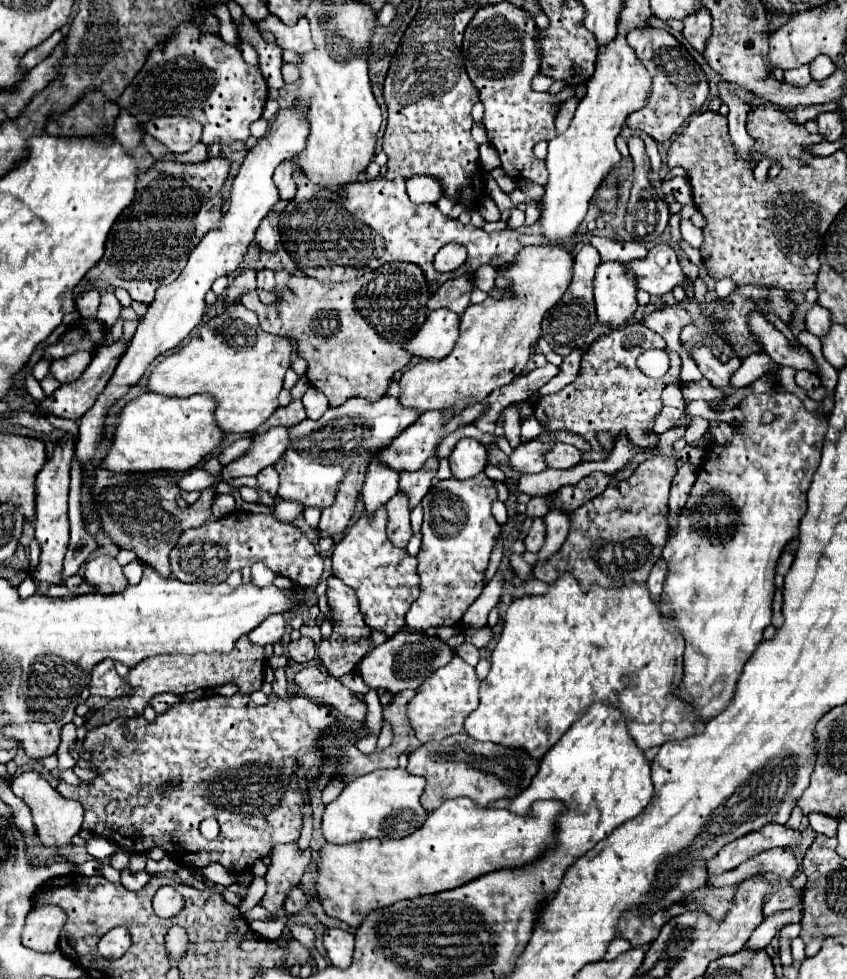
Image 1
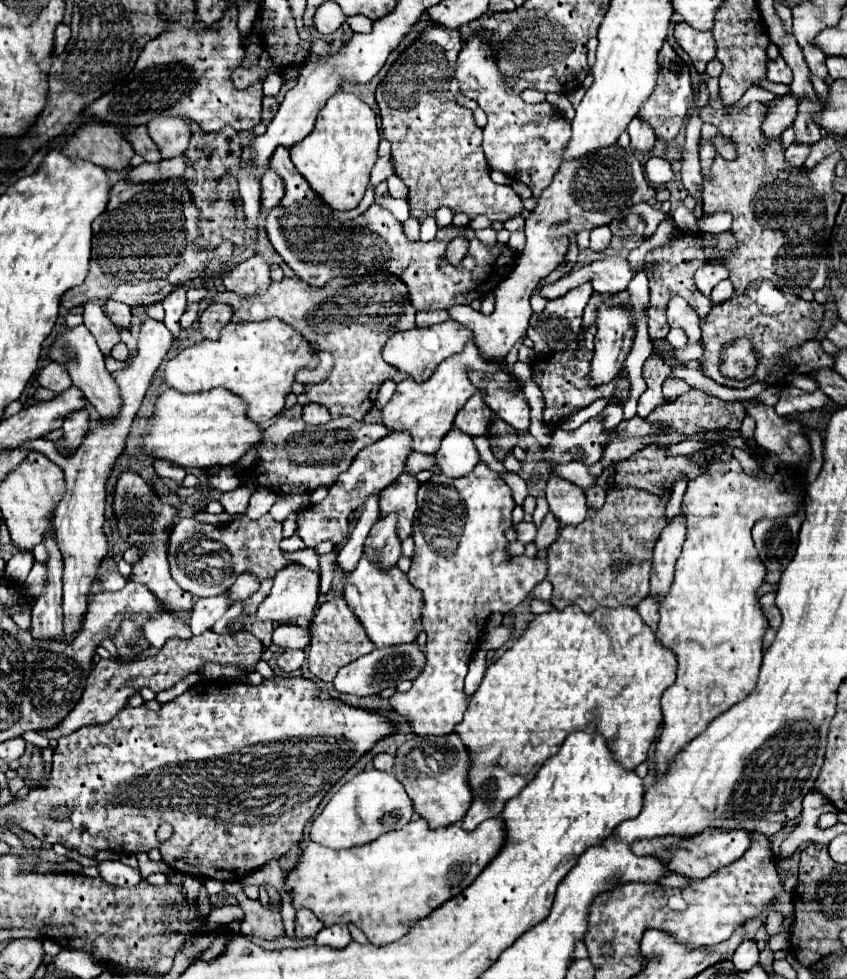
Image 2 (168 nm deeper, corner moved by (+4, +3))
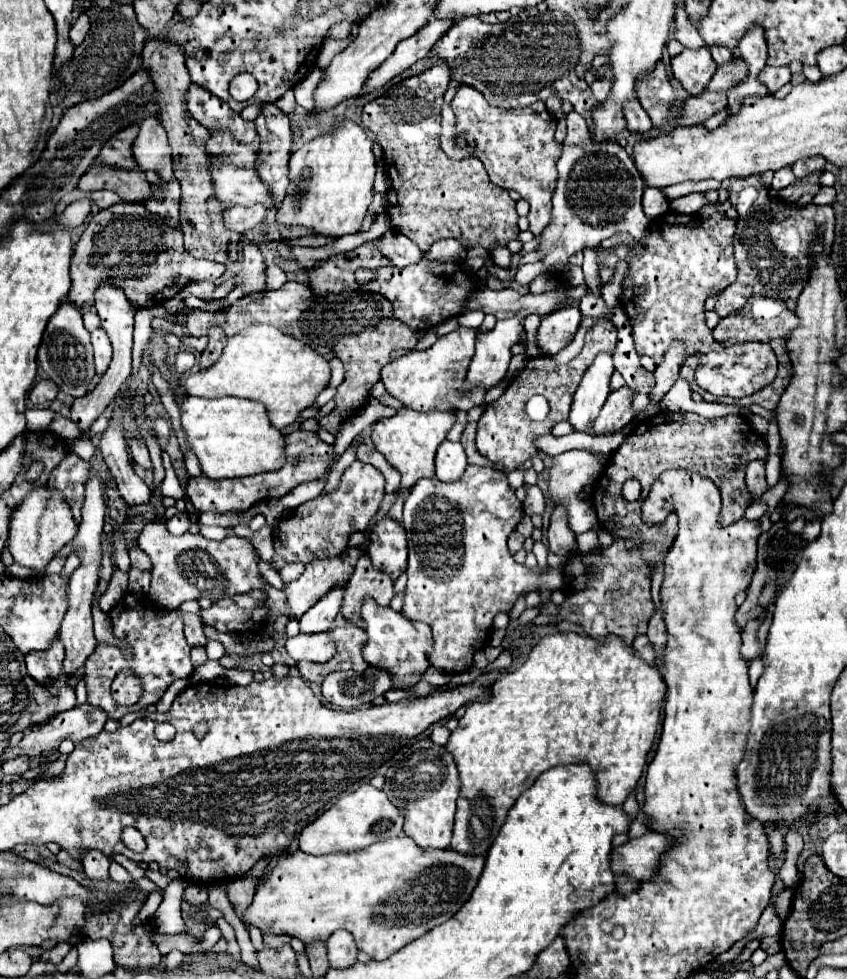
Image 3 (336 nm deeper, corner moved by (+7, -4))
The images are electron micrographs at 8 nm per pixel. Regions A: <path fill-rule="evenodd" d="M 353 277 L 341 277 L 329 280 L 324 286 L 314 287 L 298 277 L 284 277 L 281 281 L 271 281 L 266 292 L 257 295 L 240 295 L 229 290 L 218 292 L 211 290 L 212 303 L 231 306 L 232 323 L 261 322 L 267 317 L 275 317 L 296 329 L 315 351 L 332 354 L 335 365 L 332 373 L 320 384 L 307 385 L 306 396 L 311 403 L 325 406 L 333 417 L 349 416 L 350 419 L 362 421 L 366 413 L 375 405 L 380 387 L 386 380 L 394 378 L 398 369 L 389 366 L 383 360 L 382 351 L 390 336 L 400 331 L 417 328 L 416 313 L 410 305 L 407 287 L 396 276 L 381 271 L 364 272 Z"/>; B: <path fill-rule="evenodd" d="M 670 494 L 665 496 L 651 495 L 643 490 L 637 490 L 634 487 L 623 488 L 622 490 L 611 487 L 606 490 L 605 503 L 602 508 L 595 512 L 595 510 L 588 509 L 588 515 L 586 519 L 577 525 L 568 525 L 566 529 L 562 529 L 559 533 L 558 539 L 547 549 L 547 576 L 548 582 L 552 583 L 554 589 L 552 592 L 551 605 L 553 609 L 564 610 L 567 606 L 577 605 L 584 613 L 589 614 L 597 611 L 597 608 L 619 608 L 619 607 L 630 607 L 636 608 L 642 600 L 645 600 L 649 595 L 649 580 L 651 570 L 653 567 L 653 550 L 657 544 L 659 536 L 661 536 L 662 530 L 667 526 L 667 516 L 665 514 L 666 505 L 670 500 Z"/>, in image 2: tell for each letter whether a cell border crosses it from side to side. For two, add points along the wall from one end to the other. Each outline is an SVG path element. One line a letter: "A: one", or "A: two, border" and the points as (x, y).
A: one
B: one

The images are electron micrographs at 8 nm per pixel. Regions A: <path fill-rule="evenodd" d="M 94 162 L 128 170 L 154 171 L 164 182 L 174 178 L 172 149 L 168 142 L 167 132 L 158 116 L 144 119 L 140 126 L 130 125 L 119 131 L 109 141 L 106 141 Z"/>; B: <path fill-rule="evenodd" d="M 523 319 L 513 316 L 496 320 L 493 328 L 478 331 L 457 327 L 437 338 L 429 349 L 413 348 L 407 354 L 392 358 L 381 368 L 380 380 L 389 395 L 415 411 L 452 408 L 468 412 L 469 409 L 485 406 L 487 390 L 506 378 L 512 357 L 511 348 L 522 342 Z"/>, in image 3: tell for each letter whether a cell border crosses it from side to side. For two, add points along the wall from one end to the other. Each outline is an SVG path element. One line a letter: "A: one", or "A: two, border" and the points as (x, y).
A: two, border (140, 126), (132, 143), (132, 153), (138, 169)
B: two, border (477, 331), (474, 352), (466, 372), (465, 385), (467, 387), (482, 385), (487, 389)

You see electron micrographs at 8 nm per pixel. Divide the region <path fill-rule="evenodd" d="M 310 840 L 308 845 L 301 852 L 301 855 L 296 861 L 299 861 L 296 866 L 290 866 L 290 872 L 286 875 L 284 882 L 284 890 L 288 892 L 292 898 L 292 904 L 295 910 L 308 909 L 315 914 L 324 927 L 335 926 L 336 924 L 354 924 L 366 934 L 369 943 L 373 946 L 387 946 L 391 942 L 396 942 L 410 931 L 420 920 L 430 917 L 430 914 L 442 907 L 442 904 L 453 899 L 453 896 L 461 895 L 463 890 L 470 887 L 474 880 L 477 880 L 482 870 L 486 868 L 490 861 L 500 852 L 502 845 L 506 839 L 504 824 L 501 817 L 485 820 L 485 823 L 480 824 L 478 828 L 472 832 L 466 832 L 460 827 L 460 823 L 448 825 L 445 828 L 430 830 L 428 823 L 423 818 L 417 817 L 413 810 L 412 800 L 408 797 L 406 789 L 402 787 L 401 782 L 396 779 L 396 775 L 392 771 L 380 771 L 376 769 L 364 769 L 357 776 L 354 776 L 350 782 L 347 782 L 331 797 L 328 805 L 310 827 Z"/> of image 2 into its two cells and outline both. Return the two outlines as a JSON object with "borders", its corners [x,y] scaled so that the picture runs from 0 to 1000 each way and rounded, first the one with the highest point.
{"borders":[[[[430,785],[391,814],[366,845],[366,858],[393,868],[427,864],[451,852],[470,848],[490,835],[486,817],[463,788]]],[[[490,834],[486,839],[478,842],[478,844],[475,844],[475,846],[456,850],[456,852],[447,854],[445,858],[427,864],[418,864],[418,866],[393,868],[386,864],[380,864],[374,860],[364,860],[364,863],[349,878],[354,878],[354,880],[352,880],[349,885],[342,885],[342,891],[340,891],[340,894],[336,896],[338,900],[335,901],[335,909],[340,911],[342,917],[345,917],[345,923],[347,927],[349,927],[348,930],[367,930],[370,934],[383,943],[383,947],[396,946],[397,944],[418,944],[418,946],[425,948],[425,950],[432,954],[431,956],[433,956],[436,963],[440,964],[440,966],[457,966],[458,964],[462,964],[462,962],[468,962],[471,958],[475,958],[475,956],[481,954],[481,952],[483,952],[496,940],[508,937],[508,934],[510,934],[512,930],[522,926],[522,923],[525,923],[529,919],[535,918],[535,915],[544,914],[547,909],[555,906],[555,903],[558,903],[560,899],[563,899],[566,893],[569,892],[569,889],[571,889],[583,874],[590,870],[596,857],[596,846],[591,835],[573,838],[573,841],[567,842],[567,844],[557,850],[550,850],[550,848],[547,848],[543,845],[543,841],[529,843],[525,846],[517,846],[516,848],[508,848],[503,838]]]]}

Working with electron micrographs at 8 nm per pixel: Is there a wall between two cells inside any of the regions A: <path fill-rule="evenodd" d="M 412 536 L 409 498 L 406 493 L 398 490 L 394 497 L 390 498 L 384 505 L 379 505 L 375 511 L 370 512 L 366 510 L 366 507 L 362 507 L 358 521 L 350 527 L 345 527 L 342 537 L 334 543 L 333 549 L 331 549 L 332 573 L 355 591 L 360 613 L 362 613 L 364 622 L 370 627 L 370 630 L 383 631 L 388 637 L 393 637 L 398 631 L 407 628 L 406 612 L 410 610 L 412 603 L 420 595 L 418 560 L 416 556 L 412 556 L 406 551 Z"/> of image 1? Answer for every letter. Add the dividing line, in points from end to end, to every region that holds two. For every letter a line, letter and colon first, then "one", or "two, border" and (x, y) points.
A: two, border (385, 503), (387, 513), (385, 531), (395, 546), (405, 548)

